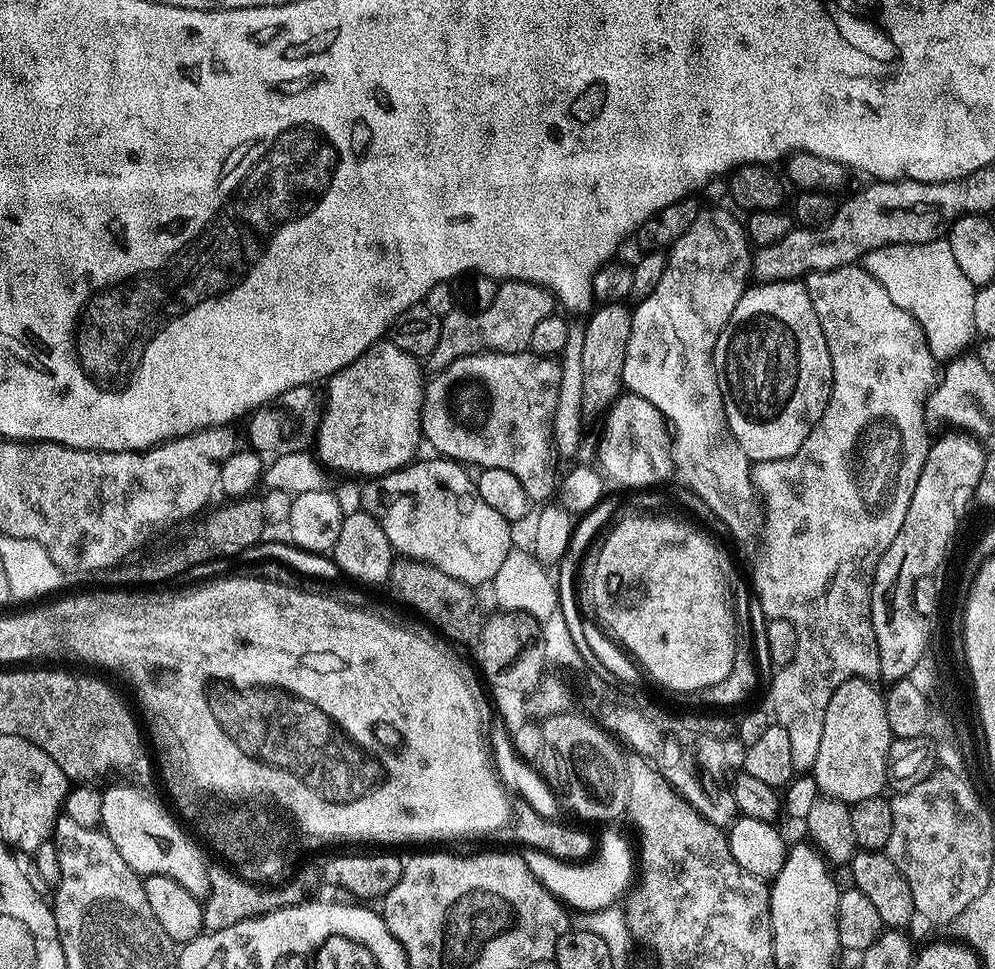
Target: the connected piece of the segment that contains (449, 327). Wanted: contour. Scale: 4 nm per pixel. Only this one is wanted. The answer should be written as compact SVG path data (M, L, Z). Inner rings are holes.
M522 280L503 281L497 287L495 302L488 308L472 312L453 310L442 317L442 335L438 338L438 346L434 346L434 354L426 357L427 371L438 373L446 366L458 362L458 358L479 352L525 351L538 322L553 316L557 308L558 301L548 289Z

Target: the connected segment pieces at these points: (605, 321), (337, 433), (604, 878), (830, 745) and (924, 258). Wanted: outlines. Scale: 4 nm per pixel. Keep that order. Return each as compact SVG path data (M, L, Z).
M624 302L600 304L587 317L582 355L582 408L589 417L607 413L614 401L622 395L622 366L626 362L626 346L630 342L632 329L632 312L628 306Z
M388 338L371 344L357 360L350 362L350 366L336 372L327 381L324 417L320 420L320 431L316 433L314 445L320 463L334 472L353 472L363 478L385 476L413 463L416 447L422 444L420 415L425 383L426 376L417 357L406 354L406 350L398 350L398 346L394 346Z
M607 825L596 842L593 856L585 862L571 862L552 857L546 851L525 847L521 856L531 872L549 893L567 907L583 913L615 905L628 891L636 874L636 856L629 842L615 825Z
M852 676L846 682L842 682L842 686L838 686L838 690L834 690L834 694L830 698L830 706L826 706L826 718L822 722L822 743L818 746L818 758L814 758L814 766L810 775L816 780L819 791L825 797L833 800L840 800L843 804L849 806L862 802L862 798L874 798L881 795L885 791L888 783L888 751L894 739L890 730L890 721L886 719L886 706L884 705L885 693L876 689L877 685L870 680L863 680L857 676Z
M947 239L931 240L928 244L891 244L866 254L862 266L890 294L894 306L902 306L922 326L932 356L938 362L955 360L973 347L977 339L974 326L977 285L962 274Z

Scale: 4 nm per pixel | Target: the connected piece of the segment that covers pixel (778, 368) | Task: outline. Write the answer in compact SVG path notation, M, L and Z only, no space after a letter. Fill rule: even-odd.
M800 280L757 283L745 290L722 334L718 334L712 361L718 386L722 390L728 425L738 446L742 446L752 462L793 456L802 442L806 442L812 427L822 418L832 396L832 359L826 346L826 334L822 334L808 289Z

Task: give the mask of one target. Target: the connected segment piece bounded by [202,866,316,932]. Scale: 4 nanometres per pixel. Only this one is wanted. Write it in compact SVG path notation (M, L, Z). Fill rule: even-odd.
M212 866L208 870L210 890L202 900L204 932L226 930L226 926L234 926L238 922L246 922L283 908L289 908L295 904L305 903L313 895L311 892L316 888L316 880L308 872L297 871L291 879L279 886L261 886L259 883L244 880L228 866L221 867Z

